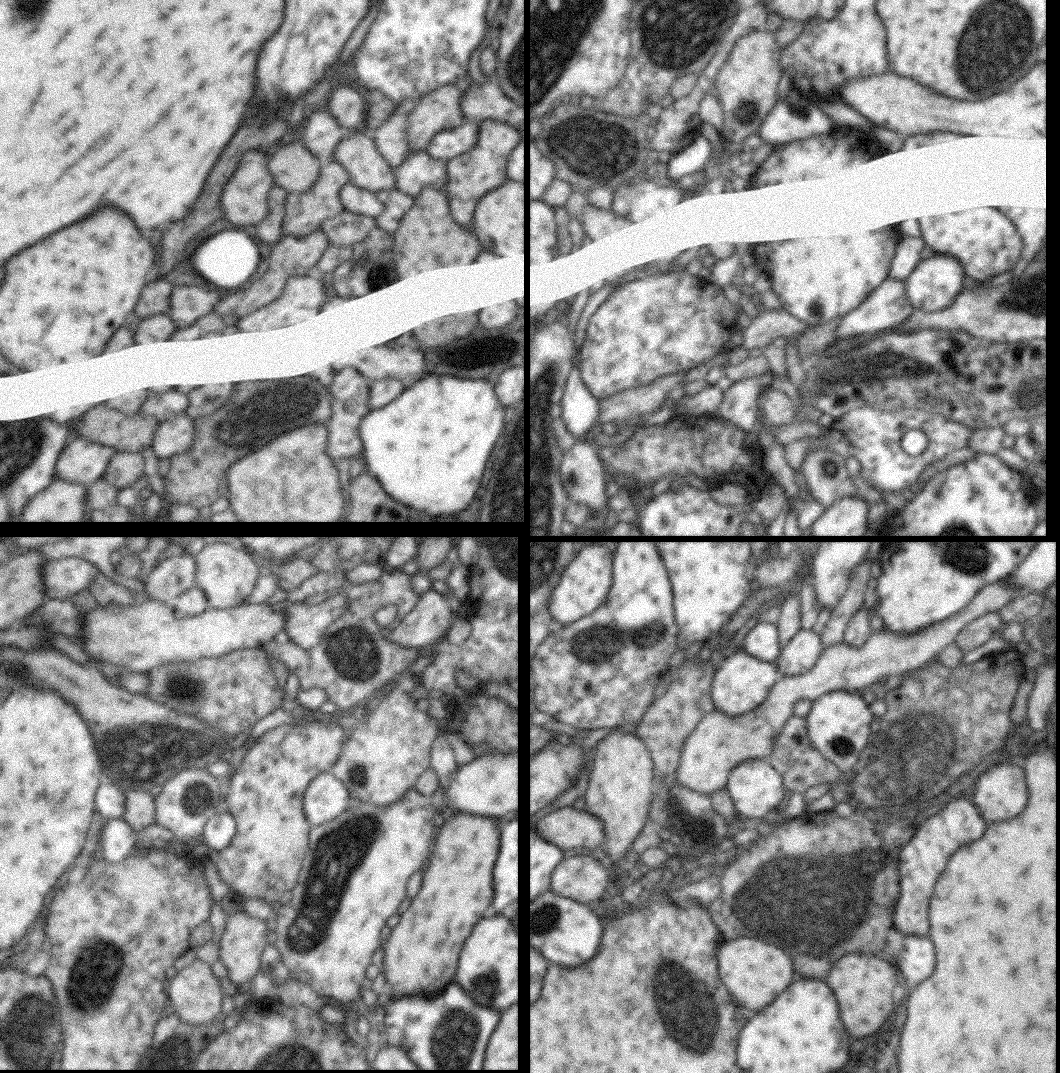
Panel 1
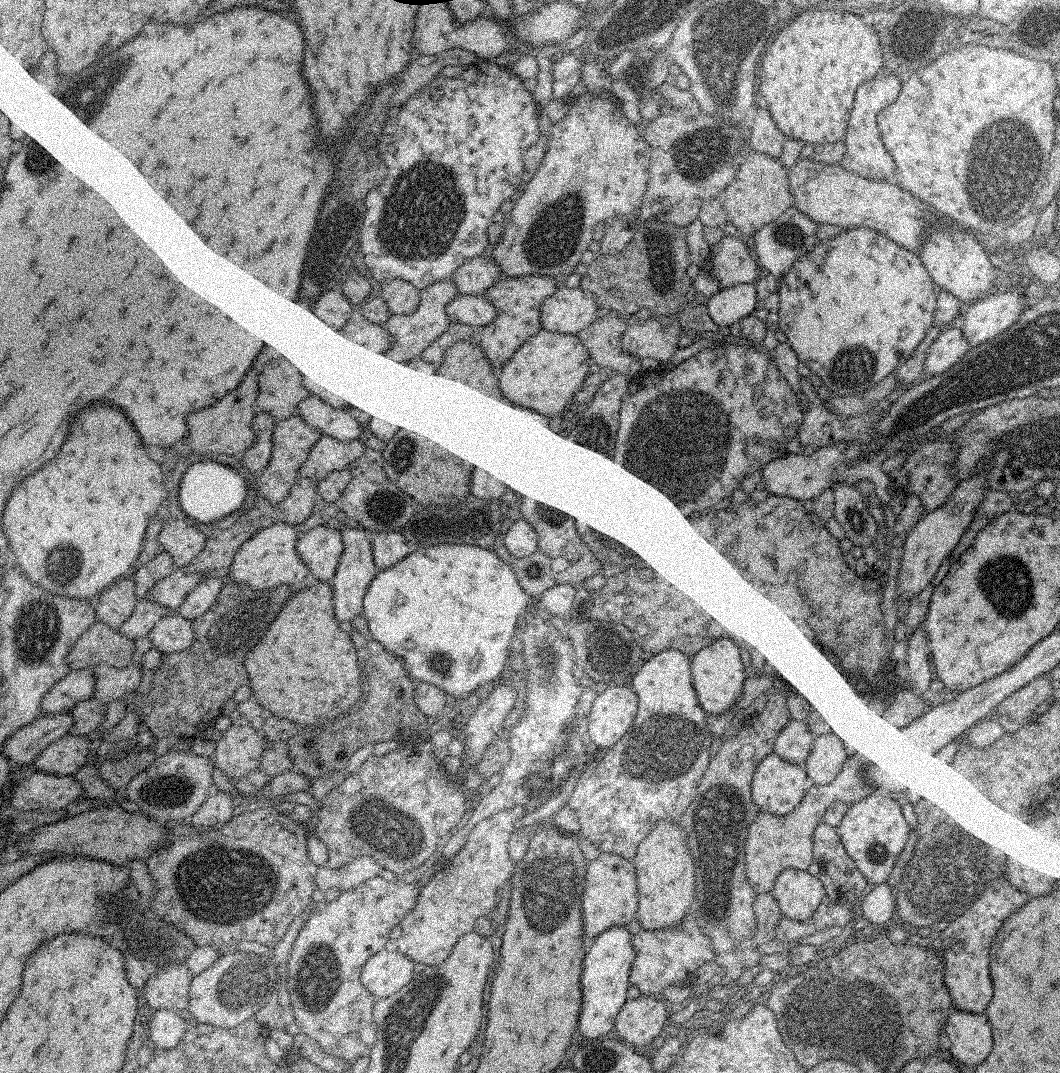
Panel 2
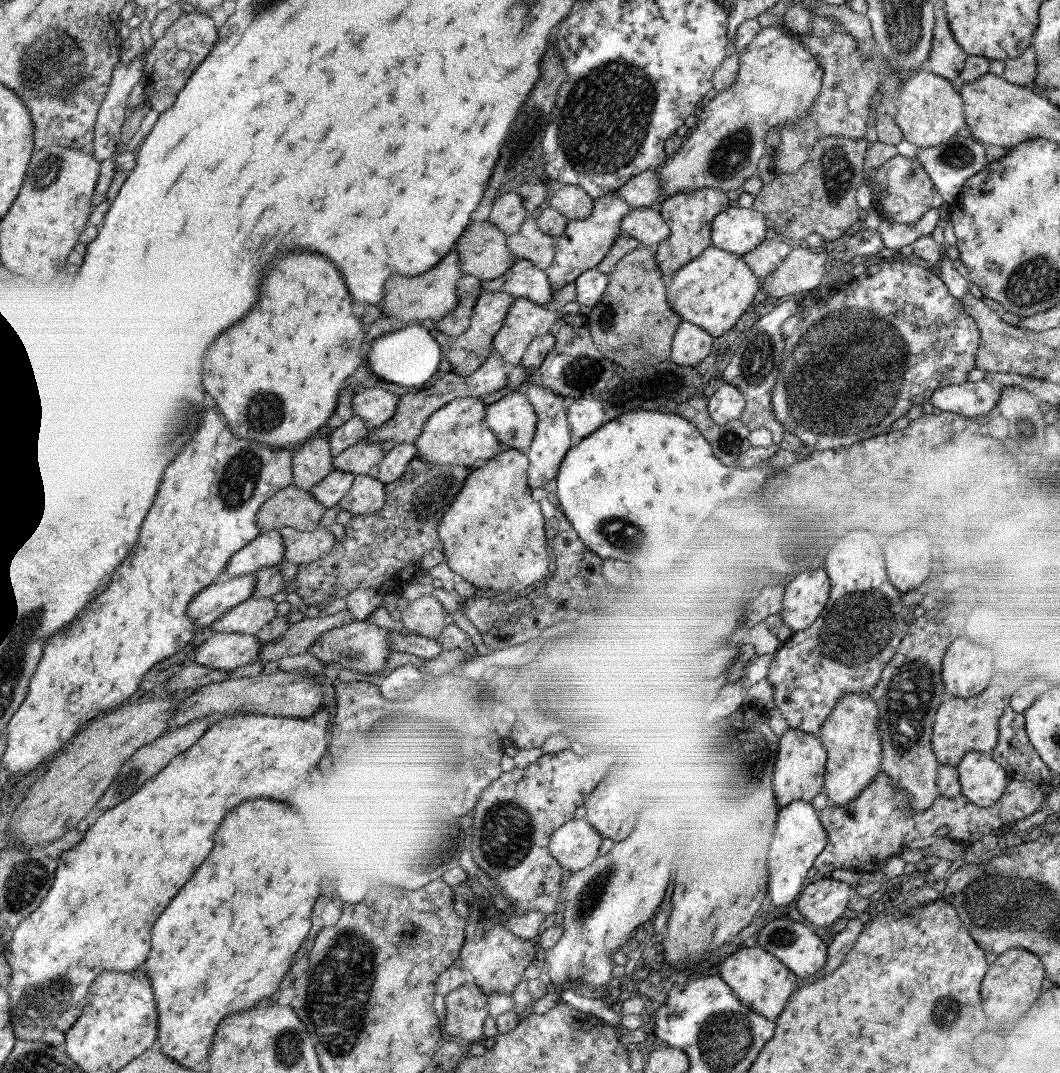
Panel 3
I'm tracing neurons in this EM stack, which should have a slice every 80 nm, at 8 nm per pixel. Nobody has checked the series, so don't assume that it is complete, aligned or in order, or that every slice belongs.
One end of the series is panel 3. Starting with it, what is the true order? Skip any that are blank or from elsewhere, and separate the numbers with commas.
3, 2, 1

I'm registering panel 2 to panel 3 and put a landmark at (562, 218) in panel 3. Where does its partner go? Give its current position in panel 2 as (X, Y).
(383, 311)

